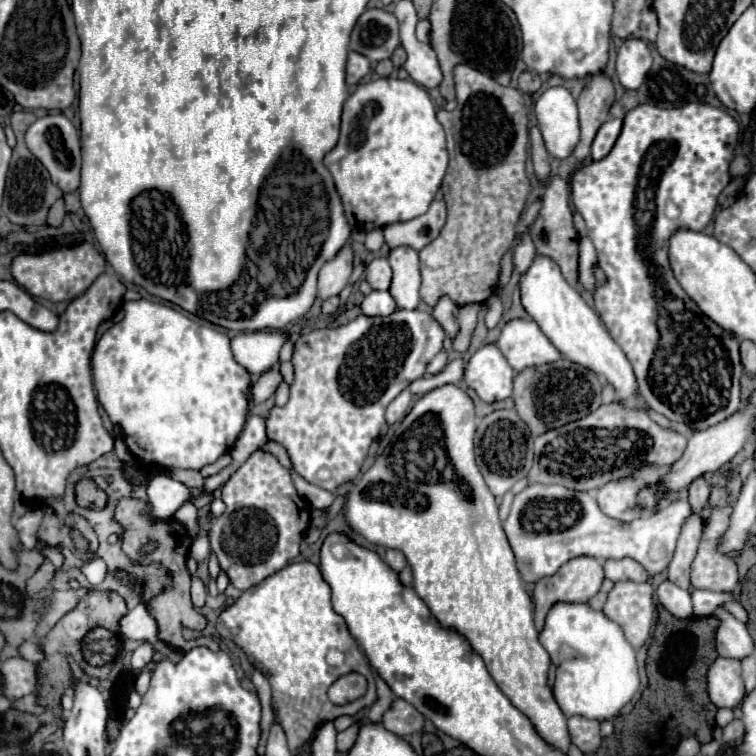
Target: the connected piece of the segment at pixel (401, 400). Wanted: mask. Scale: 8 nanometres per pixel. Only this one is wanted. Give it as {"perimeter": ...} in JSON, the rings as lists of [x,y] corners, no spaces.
{"perimeter":[[[404,390],[400,392],[388,406],[386,410],[386,422],[388,424],[394,424],[394,422],[402,422],[404,416],[408,414],[410,410],[410,402],[412,402],[412,392],[410,390]]]}

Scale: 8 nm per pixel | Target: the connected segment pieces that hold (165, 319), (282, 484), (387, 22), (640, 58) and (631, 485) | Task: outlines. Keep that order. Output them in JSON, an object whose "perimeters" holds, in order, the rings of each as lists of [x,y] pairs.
{"perimeters":[[[[142,298],[138,302],[124,302],[124,312],[124,320],[104,332],[92,354],[98,402],[110,420],[122,428],[124,436],[134,438],[152,456],[150,460],[156,468],[202,470],[214,464],[234,446],[250,410],[250,372],[234,360],[230,338],[224,332],[208,328],[214,324],[161,301]]],[[[256,450],[222,486],[226,512],[212,522],[210,548],[238,590],[248,590],[276,574],[300,552],[302,532],[310,526],[310,506],[298,496],[290,472],[266,450]]],[[[370,8],[358,18],[350,38],[350,48],[372,62],[390,58],[398,44],[398,20],[390,10],[378,8]]],[[[628,38],[616,56],[616,74],[626,90],[636,90],[642,86],[648,70],[652,66],[652,54],[644,40]]],[[[642,466],[632,478],[626,478],[622,482],[608,482],[606,486],[598,488],[596,498],[602,512],[608,512],[608,516],[622,522],[630,522],[642,514],[648,514],[636,508],[636,492],[644,484],[654,484],[660,474],[662,470],[656,466]]]]}

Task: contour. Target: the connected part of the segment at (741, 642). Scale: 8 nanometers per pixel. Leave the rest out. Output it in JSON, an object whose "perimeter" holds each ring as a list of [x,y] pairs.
{"perimeter":[[[718,606],[712,616],[720,622],[716,630],[716,650],[720,656],[742,660],[744,656],[750,656],[754,652],[754,644],[746,630],[746,624],[738,622],[732,614],[728,614],[724,606]]]}

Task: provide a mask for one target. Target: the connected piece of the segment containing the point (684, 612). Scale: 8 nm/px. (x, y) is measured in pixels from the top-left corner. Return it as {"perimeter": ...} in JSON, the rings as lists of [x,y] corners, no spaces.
{"perimeter":[[[662,582],[656,590],[658,602],[676,618],[690,618],[692,616],[692,598],[688,590],[678,588],[672,582]]]}

